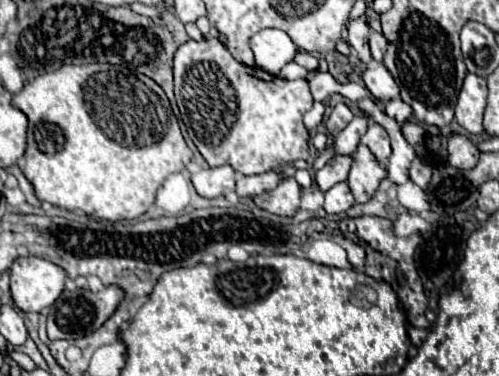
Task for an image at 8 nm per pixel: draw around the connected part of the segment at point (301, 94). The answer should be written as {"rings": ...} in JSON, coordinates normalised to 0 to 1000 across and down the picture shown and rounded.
{"rings":[[[435,96],[407,101],[403,112],[375,106],[363,117],[351,138],[347,202],[363,314],[375,335],[379,367],[419,441],[463,436],[483,463],[527,463],[559,447],[567,431],[619,420],[619,346],[607,330],[607,303],[623,293],[627,255],[615,213],[567,213],[523,181],[491,176],[463,149]]]}

